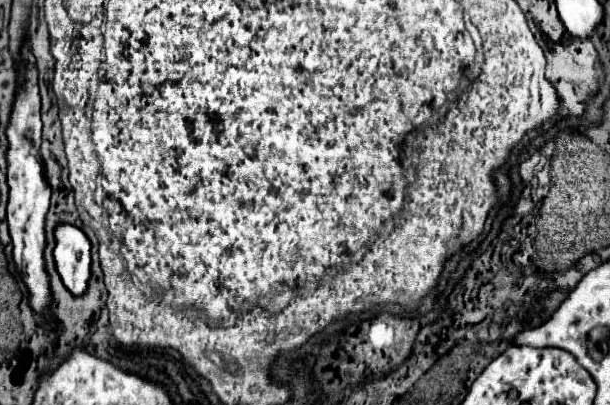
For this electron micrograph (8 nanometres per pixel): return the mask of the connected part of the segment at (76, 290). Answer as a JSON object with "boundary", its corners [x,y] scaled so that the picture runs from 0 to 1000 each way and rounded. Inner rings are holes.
{"boundary":[[[97,551],[90,560],[90,654],[107,709],[120,728],[136,728],[149,679],[149,600],[143,580],[113,551]]]}

